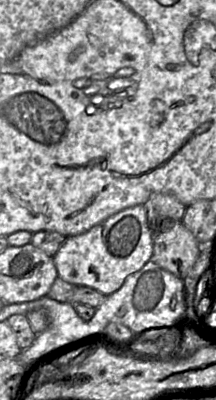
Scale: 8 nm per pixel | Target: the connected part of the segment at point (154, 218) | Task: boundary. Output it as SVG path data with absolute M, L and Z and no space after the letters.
M154 193L144 204L153 234L168 230L171 224L182 222L187 206L172 194Z

